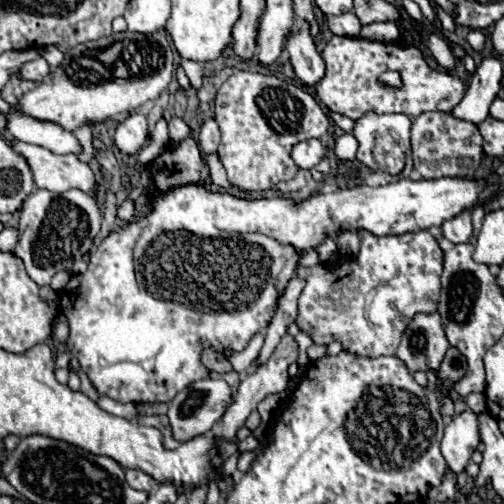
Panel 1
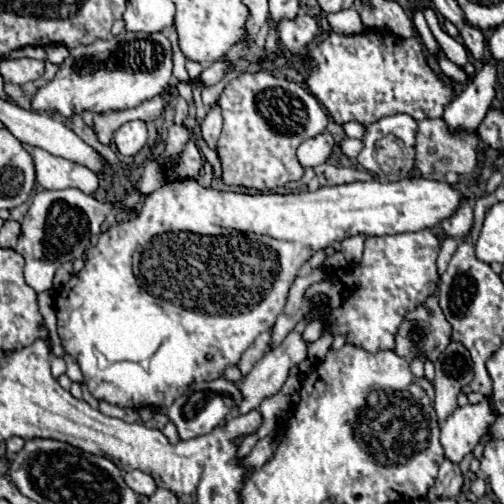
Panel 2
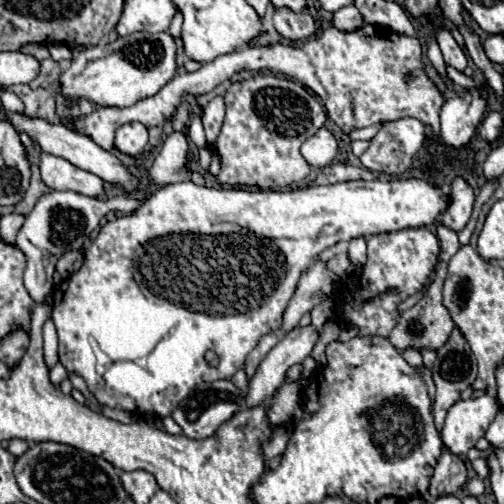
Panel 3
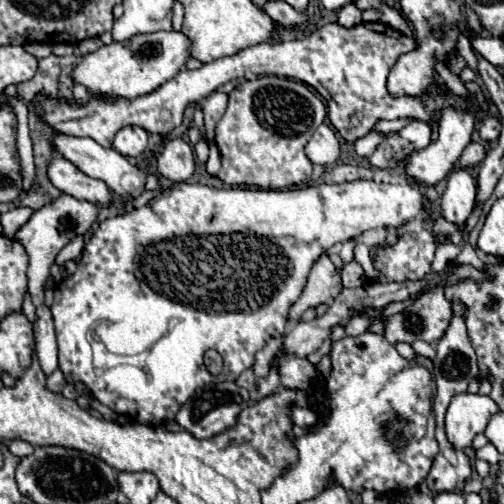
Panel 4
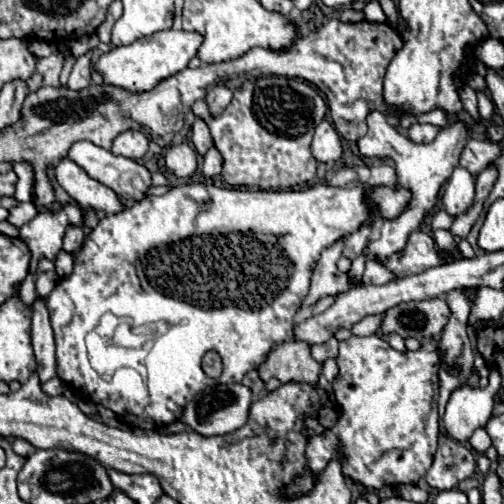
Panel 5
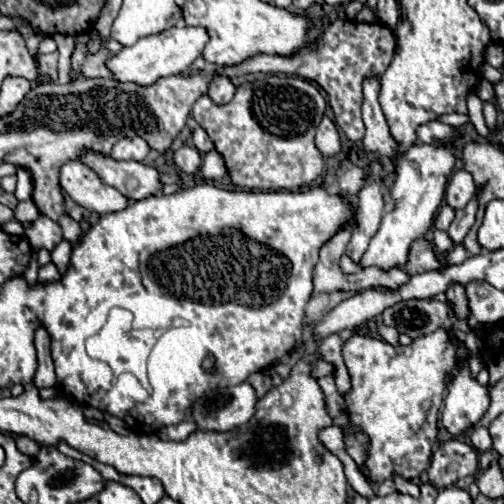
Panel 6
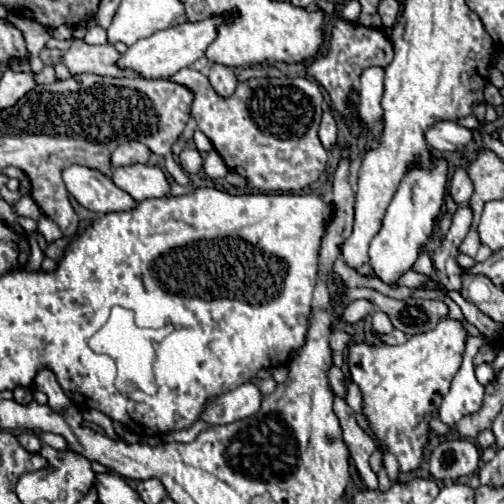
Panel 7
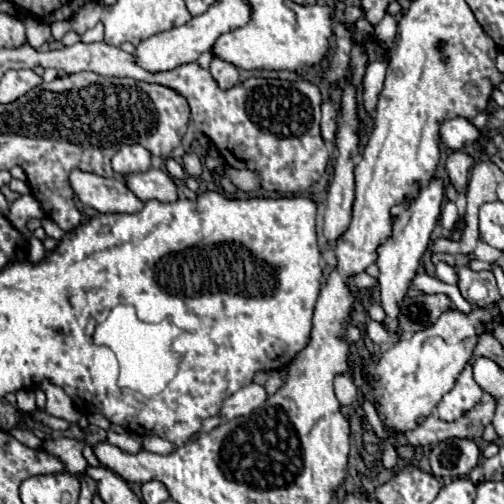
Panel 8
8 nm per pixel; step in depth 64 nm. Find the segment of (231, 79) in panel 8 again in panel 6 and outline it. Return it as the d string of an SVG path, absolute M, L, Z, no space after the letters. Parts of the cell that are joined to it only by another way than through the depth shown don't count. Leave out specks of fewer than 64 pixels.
M224 74L214 76L212 82L210 82L210 86L208 86L208 94L210 94L212 100L218 102L218 104L232 100L234 92L236 92L236 86L234 86L232 80L230 80L228 76L224 76Z

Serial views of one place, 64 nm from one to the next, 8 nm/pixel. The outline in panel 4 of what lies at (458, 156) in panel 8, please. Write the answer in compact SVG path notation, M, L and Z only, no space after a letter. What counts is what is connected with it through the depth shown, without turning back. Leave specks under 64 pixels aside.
M456 168L448 176L448 186L442 196L442 216L454 224L464 224L474 210L476 182L468 170Z

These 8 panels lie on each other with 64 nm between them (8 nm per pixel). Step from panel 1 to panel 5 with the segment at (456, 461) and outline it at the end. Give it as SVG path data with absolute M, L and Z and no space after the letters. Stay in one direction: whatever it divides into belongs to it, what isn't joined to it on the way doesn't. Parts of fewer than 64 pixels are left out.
M490 368L490 382L486 388L474 388L468 382L464 382L450 394L442 418L448 436L452 436L458 442L466 442L476 428L484 426L490 420L494 394L500 388L500 382L500 372L496 368Z

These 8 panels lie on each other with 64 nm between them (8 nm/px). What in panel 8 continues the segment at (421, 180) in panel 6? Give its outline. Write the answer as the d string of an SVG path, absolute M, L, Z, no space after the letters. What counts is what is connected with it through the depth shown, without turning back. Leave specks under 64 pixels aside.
M434 178L430 180L428 186L424 186L420 190L420 196L416 196L416 200L412 204L404 204L400 208L392 208L394 214L394 232L392 236L380 246L378 252L378 268L380 268L380 276L378 276L378 286L380 286L380 302L382 308L386 312L386 320L384 320L384 328L388 332L398 332L398 316L400 316L400 306L406 298L408 288L412 286L412 278L416 276L416 270L420 266L420 258L422 254L428 250L428 242L430 242L430 234L438 222L440 216L440 204L444 198L444 184L442 180Z

